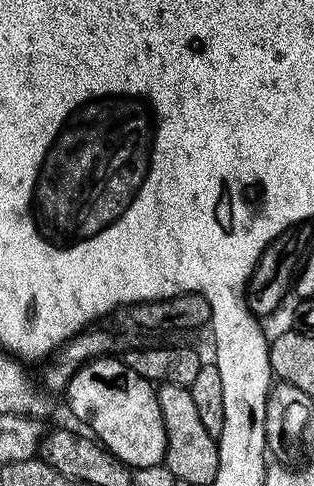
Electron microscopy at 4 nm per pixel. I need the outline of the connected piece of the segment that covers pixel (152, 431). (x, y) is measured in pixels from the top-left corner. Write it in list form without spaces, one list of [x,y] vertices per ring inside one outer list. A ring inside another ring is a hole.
[[[102,356],[88,361],[69,379],[67,396],[69,410],[89,428],[85,429],[103,444],[110,454],[114,454],[123,464],[128,465],[129,469],[137,470],[163,465],[166,454],[166,428],[162,422],[157,389],[152,381],[134,374],[134,370],[127,368],[123,359]]]

